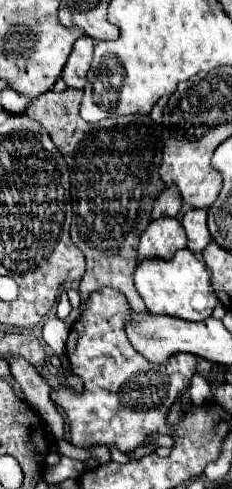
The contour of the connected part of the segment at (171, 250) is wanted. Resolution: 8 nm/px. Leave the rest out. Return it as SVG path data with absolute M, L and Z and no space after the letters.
M157 218L151 220L139 240L139 260L145 256L173 258L173 254L187 246L185 228L177 218Z

